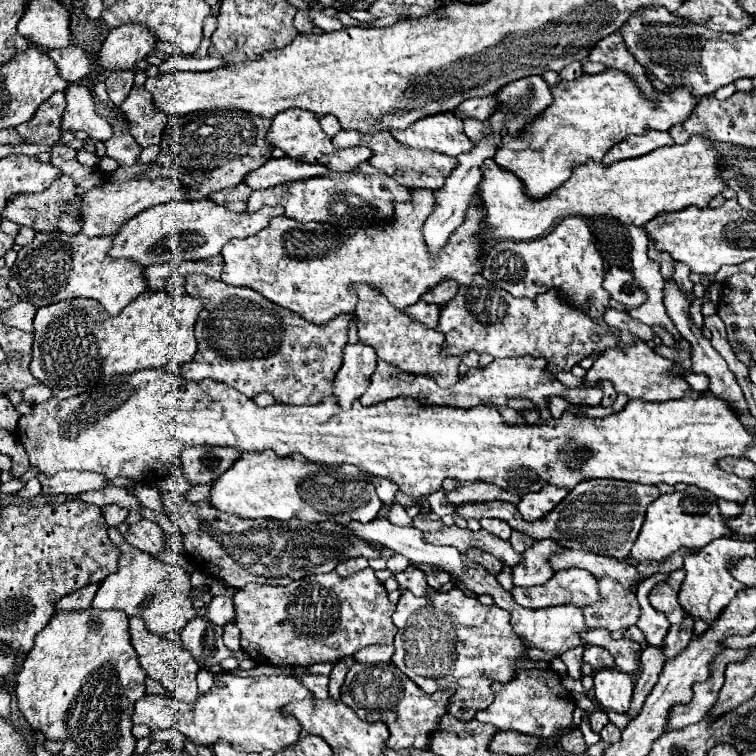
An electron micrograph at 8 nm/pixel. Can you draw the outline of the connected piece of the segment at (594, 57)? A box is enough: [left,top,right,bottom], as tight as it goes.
[588,32,656,102]

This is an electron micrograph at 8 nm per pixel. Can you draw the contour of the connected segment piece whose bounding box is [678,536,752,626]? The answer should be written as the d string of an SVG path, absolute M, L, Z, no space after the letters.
M730 536L730 538L716 539L708 546L704 546L704 550L700 550L700 554L684 558L686 578L682 582L678 602L684 608L688 618L704 620L708 626L712 626L712 622L722 614L722 610L728 606L728 602L740 590L744 590L744 586L740 586L740 582L736 582L736 578L732 578L728 568L734 566L734 562L738 558L744 558L748 554L752 554L752 542L738 540L738 538Z

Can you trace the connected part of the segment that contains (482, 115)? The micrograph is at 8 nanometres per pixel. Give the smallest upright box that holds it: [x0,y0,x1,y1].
[456,96,498,120]

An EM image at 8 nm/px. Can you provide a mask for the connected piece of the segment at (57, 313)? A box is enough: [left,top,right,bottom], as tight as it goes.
[30,290,202,398]

